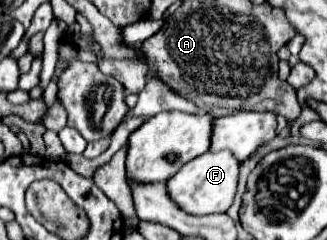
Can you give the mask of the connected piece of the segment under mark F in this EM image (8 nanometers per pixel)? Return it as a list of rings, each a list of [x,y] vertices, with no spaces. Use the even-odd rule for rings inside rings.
[[[206,152],[190,162],[186,162],[168,182],[168,196],[178,204],[180,210],[194,216],[214,214],[214,212],[226,212],[234,200],[236,184],[238,184],[238,160],[228,152]]]

